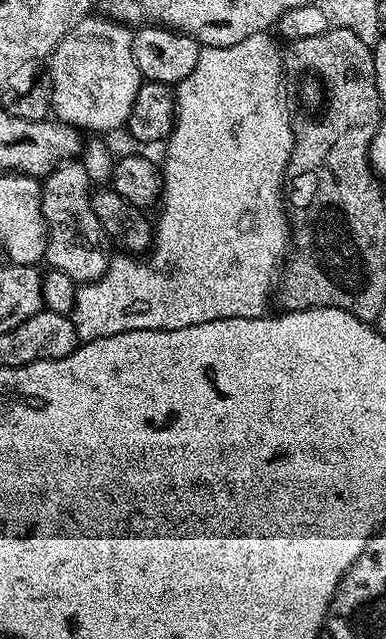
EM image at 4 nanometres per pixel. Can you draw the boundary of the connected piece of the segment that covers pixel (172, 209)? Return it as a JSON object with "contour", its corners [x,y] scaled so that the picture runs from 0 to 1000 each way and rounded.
{"contour":[[[694,52],[663,53],[650,56],[640,63],[619,63],[619,69],[598,69],[596,72],[536,72],[528,74],[513,83],[510,99],[505,100],[505,113],[495,113],[495,119],[484,119],[484,125],[461,128],[453,136],[453,152],[459,156],[459,185],[448,189],[448,203],[435,213],[433,230],[438,228],[438,243],[427,247],[427,260],[415,261],[417,268],[417,302],[422,305],[422,318],[427,324],[417,329],[417,336],[409,338],[407,347],[402,341],[402,358],[396,363],[396,382],[383,393],[381,402],[368,407],[363,402],[347,401],[332,394],[313,394],[303,399],[285,402],[282,418],[277,426],[267,432],[256,432],[244,441],[223,441],[207,449],[194,463],[194,476],[189,477],[189,490],[184,493],[189,505],[194,507],[194,520],[202,531],[212,537],[244,535],[259,529],[275,529],[277,526],[298,526],[293,516],[308,516],[313,521],[324,520],[324,510],[368,510],[373,516],[461,516],[464,513],[484,513],[487,510],[503,510],[505,507],[536,507],[547,501],[588,501],[591,498],[681,498],[689,496],[692,487],[687,485],[697,479],[697,466],[710,465],[712,443],[720,440],[723,430],[733,423],[733,412],[744,404],[744,387],[754,379],[754,362],[749,358],[749,343],[744,340],[744,322],[733,315],[733,293],[738,290],[738,264],[749,255],[749,246],[759,236],[759,191],[749,178],[738,174],[738,160],[728,155],[728,103],[733,110],[733,78],[715,72],[712,67],[697,61]]]}

